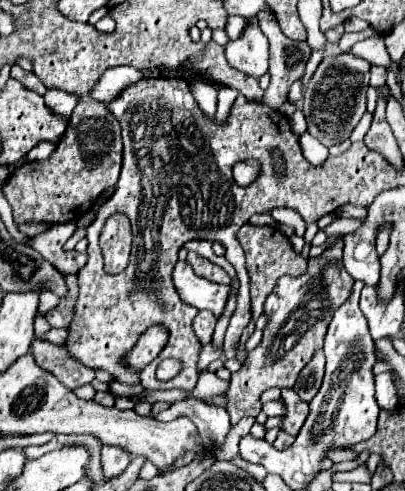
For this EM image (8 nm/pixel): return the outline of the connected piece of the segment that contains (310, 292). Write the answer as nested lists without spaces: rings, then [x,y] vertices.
[[[342,238],[332,246],[328,248],[322,256],[318,258],[310,258],[308,262],[308,272],[298,276],[298,278],[292,278],[292,276],[282,276],[274,288],[274,292],[268,296],[266,304],[264,304],[264,314],[268,316],[268,324],[264,328],[264,336],[262,336],[262,342],[248,352],[246,356],[246,362],[242,364],[242,368],[232,374],[230,378],[230,386],[226,390],[226,410],[230,414],[230,420],[232,420],[232,426],[238,424],[238,420],[242,416],[258,416],[258,412],[262,410],[262,406],[258,406],[258,398],[264,390],[272,388],[272,386],[278,386],[278,388],[292,388],[300,370],[312,360],[312,354],[322,348],[322,342],[324,342],[324,336],[326,336],[326,328],[332,320],[332,314],[336,312],[336,308],[340,308],[340,304],[344,304],[350,296],[350,290],[352,290],[352,276],[344,270],[342,266]]]

